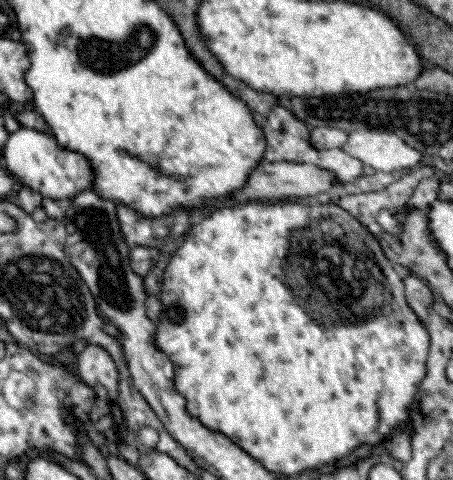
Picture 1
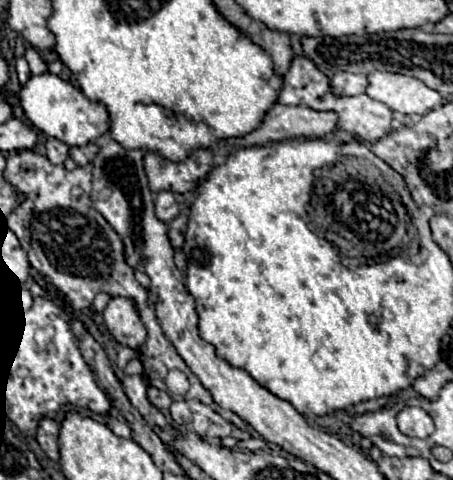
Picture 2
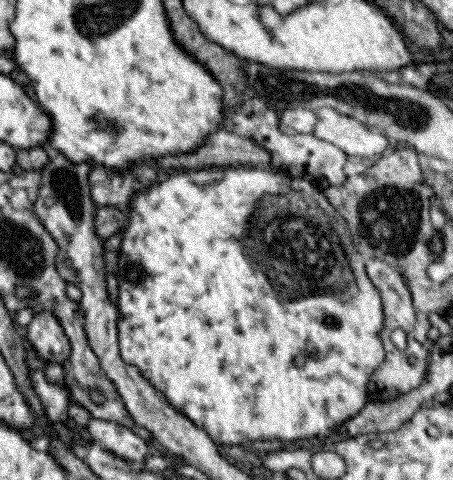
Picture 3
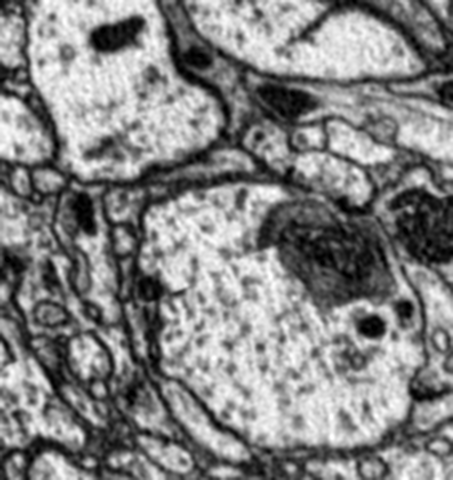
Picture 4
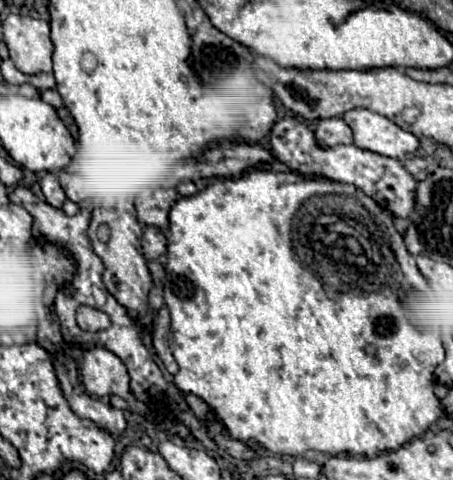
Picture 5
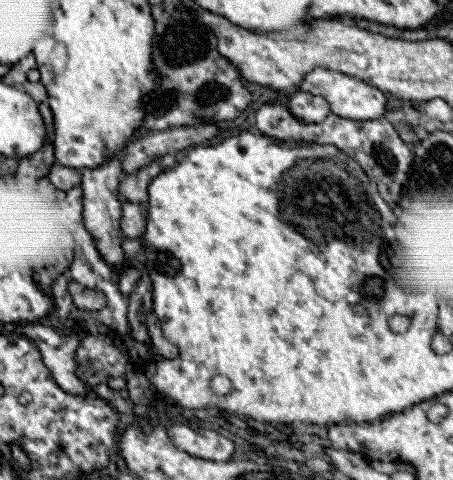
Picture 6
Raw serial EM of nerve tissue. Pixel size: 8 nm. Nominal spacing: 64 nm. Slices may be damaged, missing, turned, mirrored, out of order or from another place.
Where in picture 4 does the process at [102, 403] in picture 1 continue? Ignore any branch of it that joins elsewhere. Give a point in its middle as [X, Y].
[95, 412]

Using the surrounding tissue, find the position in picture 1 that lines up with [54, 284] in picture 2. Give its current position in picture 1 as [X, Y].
[27, 337]

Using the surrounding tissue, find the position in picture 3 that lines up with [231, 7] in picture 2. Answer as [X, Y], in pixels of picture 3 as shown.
[192, 31]

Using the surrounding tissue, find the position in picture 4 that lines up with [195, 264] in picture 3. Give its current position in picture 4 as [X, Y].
[233, 272]

